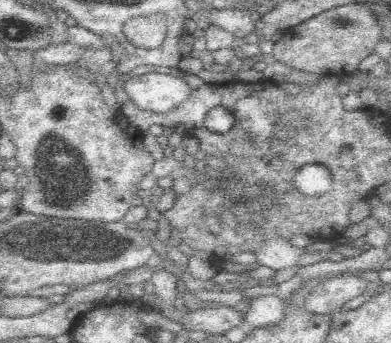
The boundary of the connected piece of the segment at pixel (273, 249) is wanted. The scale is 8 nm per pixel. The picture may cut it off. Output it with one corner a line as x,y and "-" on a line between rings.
274,237
262,243
255,253
257,255
256,265
265,265
277,272
280,269
298,268
297,261
303,254
303,249
294,247
289,240

